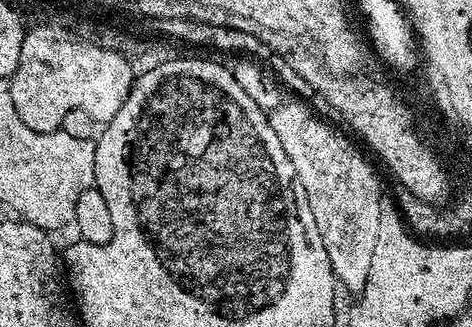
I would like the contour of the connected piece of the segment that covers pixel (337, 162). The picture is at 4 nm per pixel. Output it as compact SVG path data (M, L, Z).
M286 100L268 114L267 120L275 135L279 135L279 143L283 143L283 151L287 151L287 159L291 159L291 167L295 167L299 183L303 183L311 215L315 215L315 227L319 227L323 247L327 247L327 259L331 259L338 286L352 295L361 294L367 283L367 275L371 275L371 258L375 255L375 243L379 240L379 211L383 194L376 171L343 134L336 133L329 126L330 122L318 116L308 104L300 105L297 101Z

